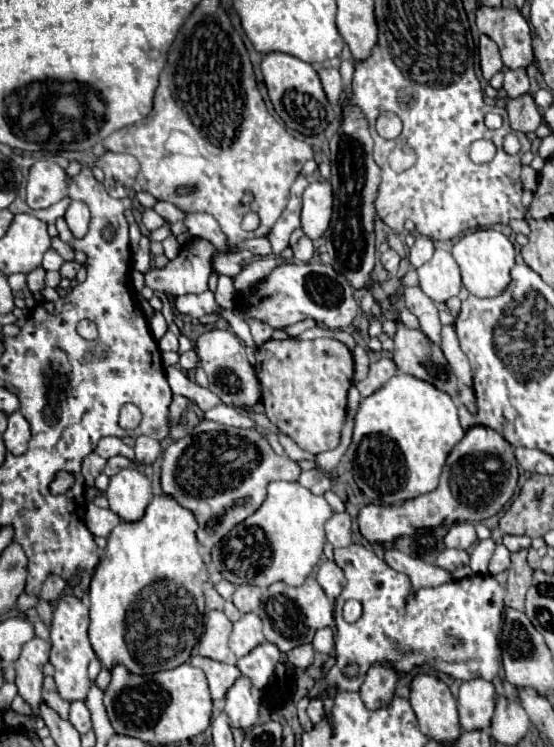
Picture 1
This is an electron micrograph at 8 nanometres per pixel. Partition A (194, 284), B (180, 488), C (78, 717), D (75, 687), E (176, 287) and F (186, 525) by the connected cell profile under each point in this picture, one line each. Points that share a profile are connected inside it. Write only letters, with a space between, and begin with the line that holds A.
A E
B
C
D
F

